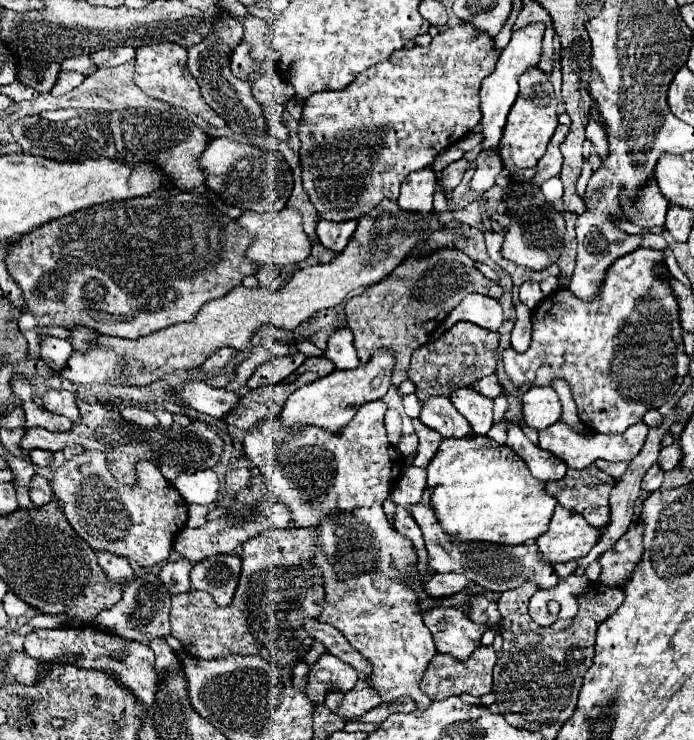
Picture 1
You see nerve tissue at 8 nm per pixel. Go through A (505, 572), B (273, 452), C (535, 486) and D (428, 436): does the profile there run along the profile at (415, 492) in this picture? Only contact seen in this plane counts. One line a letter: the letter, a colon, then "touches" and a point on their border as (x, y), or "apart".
A: touches (417, 504)
B: touches (397, 479)
C: touches (426, 483)
D: touches (418, 466)

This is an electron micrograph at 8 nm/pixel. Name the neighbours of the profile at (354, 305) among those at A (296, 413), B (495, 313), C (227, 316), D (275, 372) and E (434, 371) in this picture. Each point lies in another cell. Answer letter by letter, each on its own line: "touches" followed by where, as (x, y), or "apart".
A: touches (393, 359)
B: touches (464, 297)
C: touches (390, 273)
D: apart
E: touches (411, 356)

